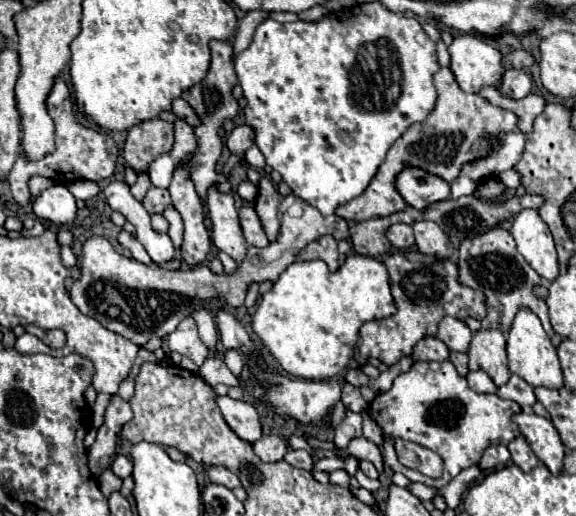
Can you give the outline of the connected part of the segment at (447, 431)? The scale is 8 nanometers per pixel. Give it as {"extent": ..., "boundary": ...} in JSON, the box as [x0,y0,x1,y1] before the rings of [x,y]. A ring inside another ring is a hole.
{"extent":[368,360,520,488],"boundary":[[[450,360],[444,362],[416,362],[404,374],[398,374],[388,392],[380,392],[370,402],[368,414],[382,428],[383,459],[394,472],[404,474],[412,482],[422,482],[432,488],[444,488],[458,472],[480,462],[484,448],[492,444],[508,444],[520,434],[512,416],[520,412],[514,400],[502,400],[496,394],[478,394],[462,378]],[[402,438],[424,448],[434,450],[444,460],[440,478],[428,478],[416,470],[402,466],[394,448],[394,439]]]}

